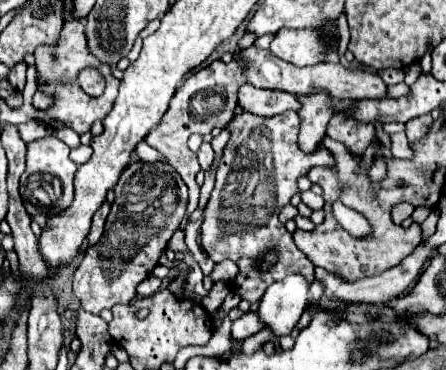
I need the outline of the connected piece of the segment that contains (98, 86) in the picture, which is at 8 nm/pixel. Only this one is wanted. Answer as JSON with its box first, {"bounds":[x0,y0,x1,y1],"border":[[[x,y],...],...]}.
{"bounds":[76,68,104,96],"border":[[[84,68],[84,70],[80,70],[80,74],[78,74],[78,78],[76,78],[76,84],[88,94],[88,96],[102,96],[102,92],[104,92],[104,78],[102,78],[102,74],[96,70],[96,68]]]}

